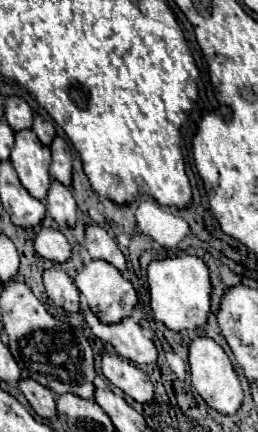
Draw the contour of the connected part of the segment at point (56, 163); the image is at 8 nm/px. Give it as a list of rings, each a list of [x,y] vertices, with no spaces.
[[[56,136],[50,150],[52,150],[50,178],[58,180],[60,184],[70,188],[70,184],[72,184],[72,154],[70,154],[68,144],[60,136]]]

